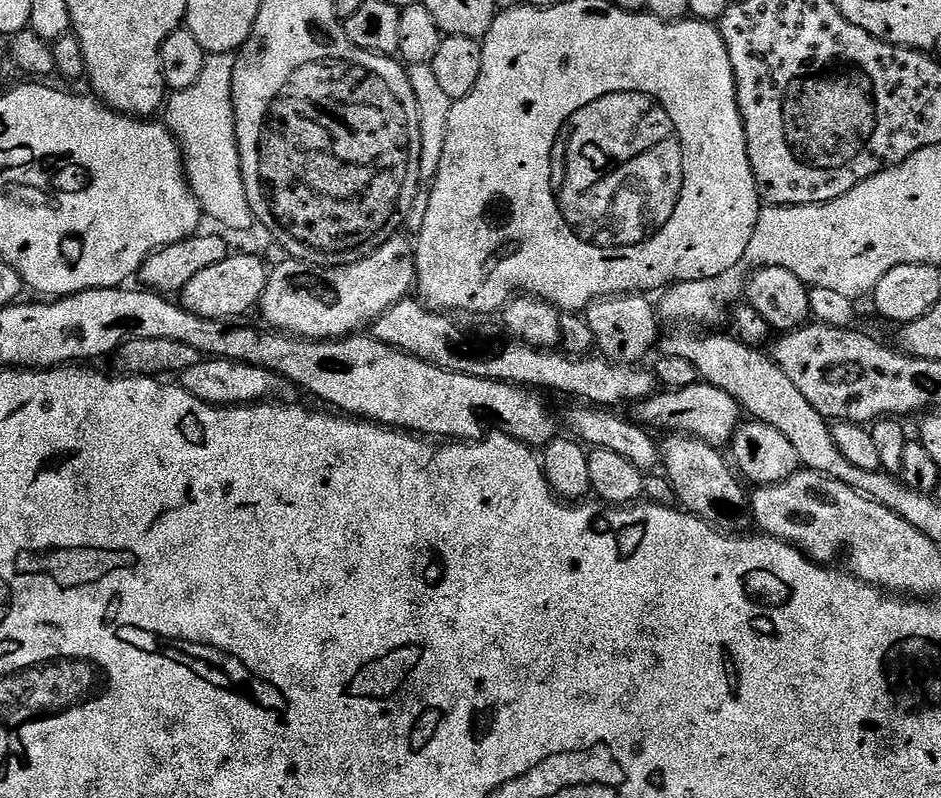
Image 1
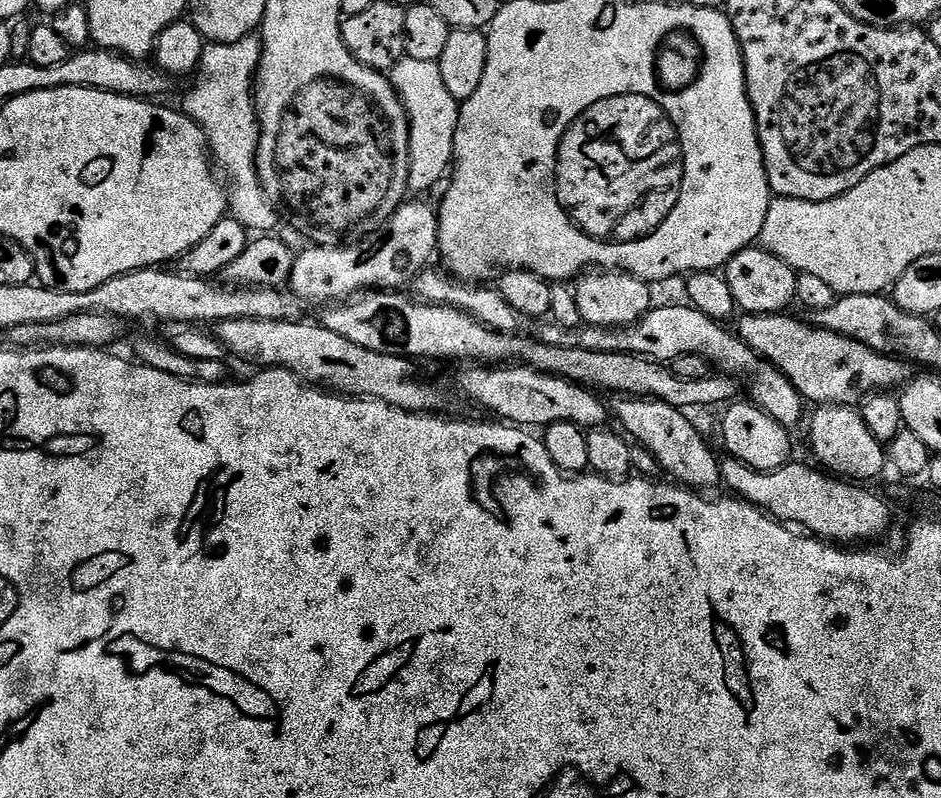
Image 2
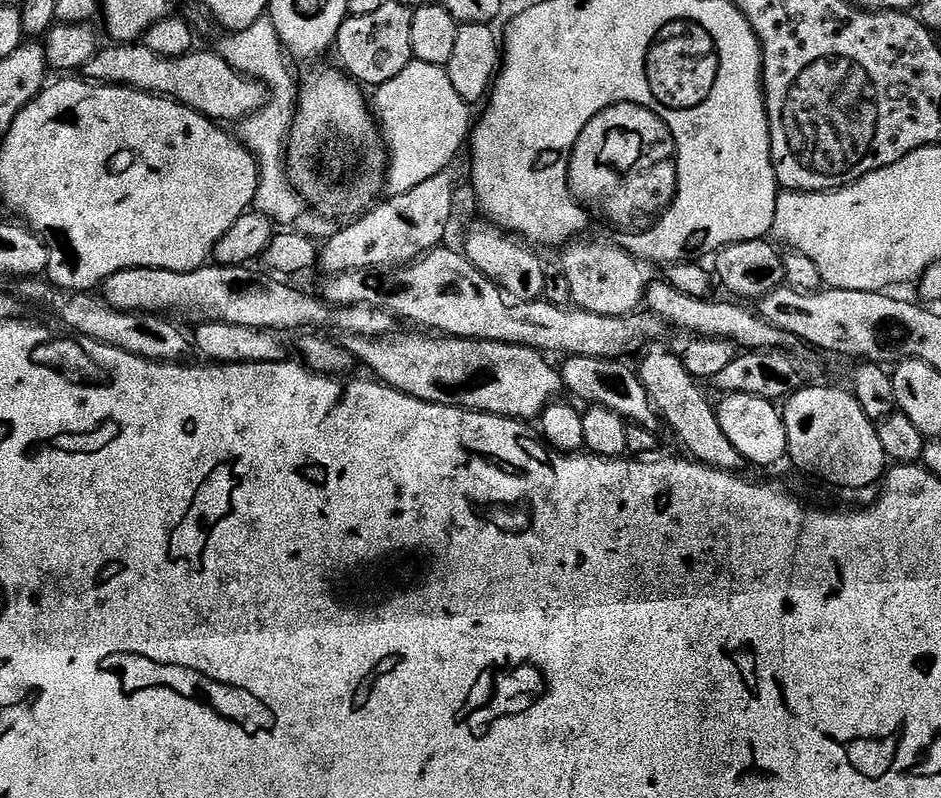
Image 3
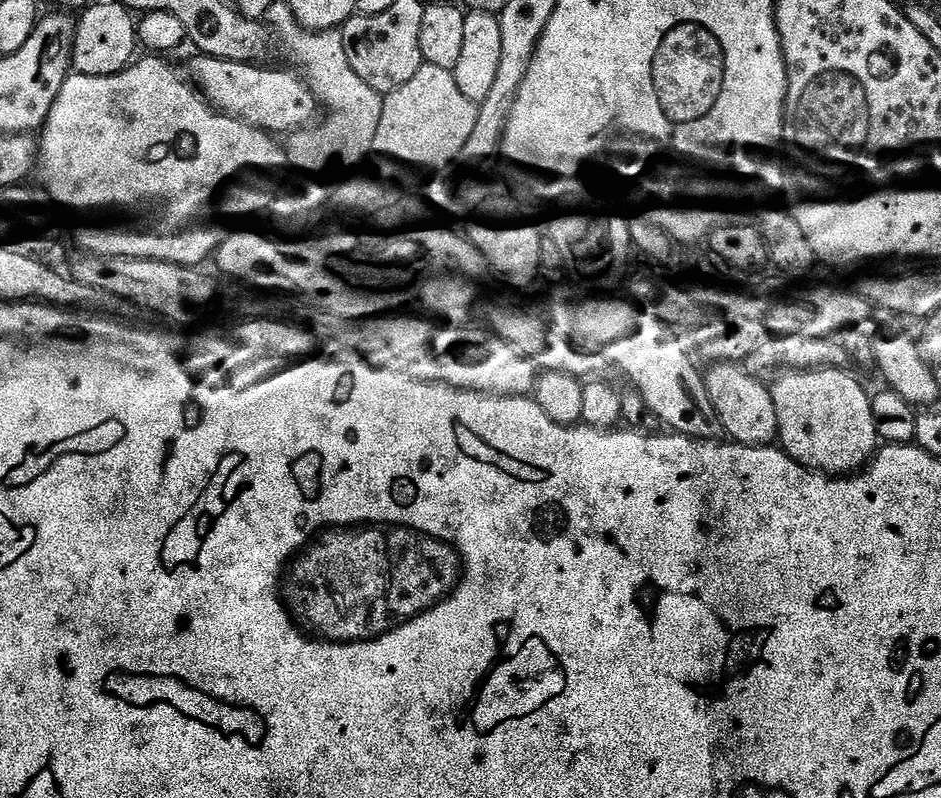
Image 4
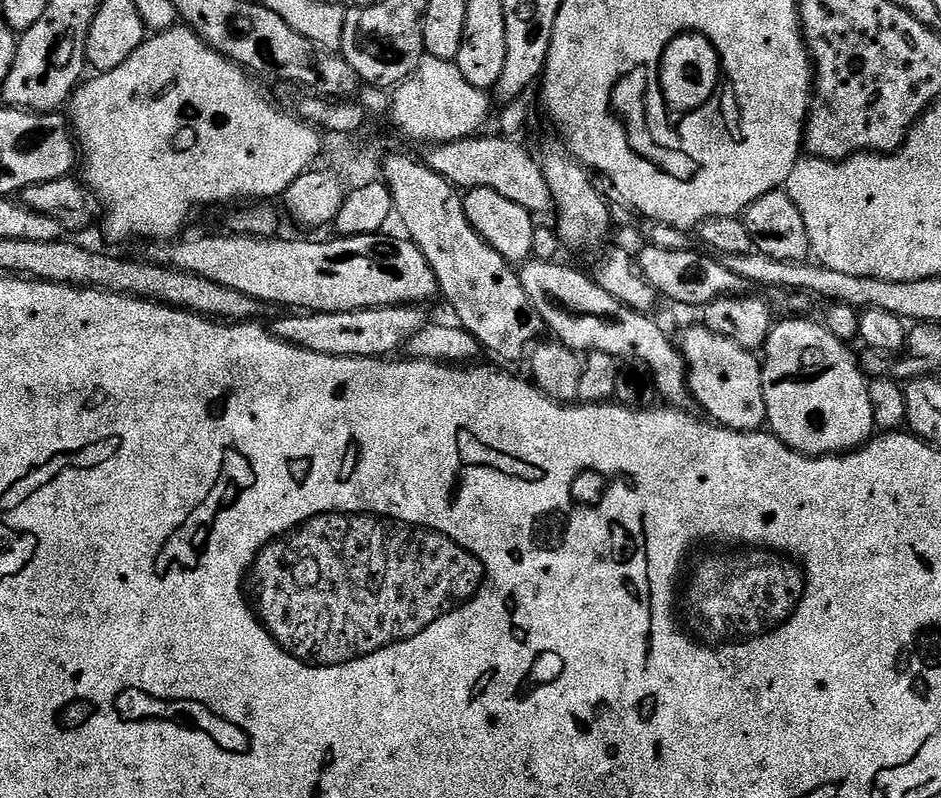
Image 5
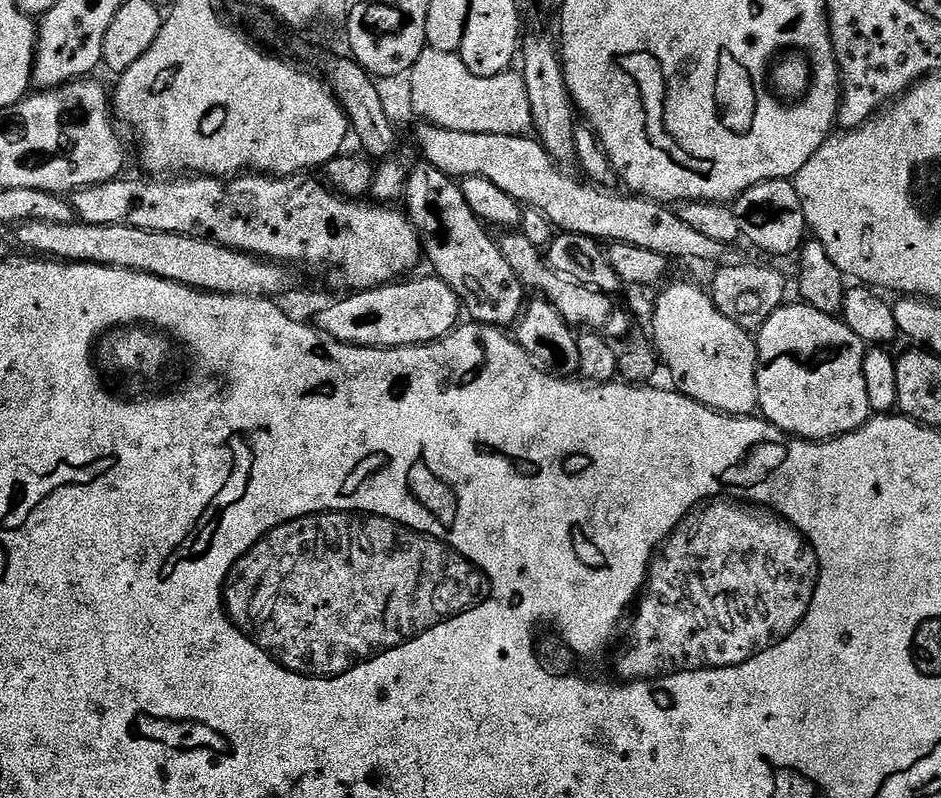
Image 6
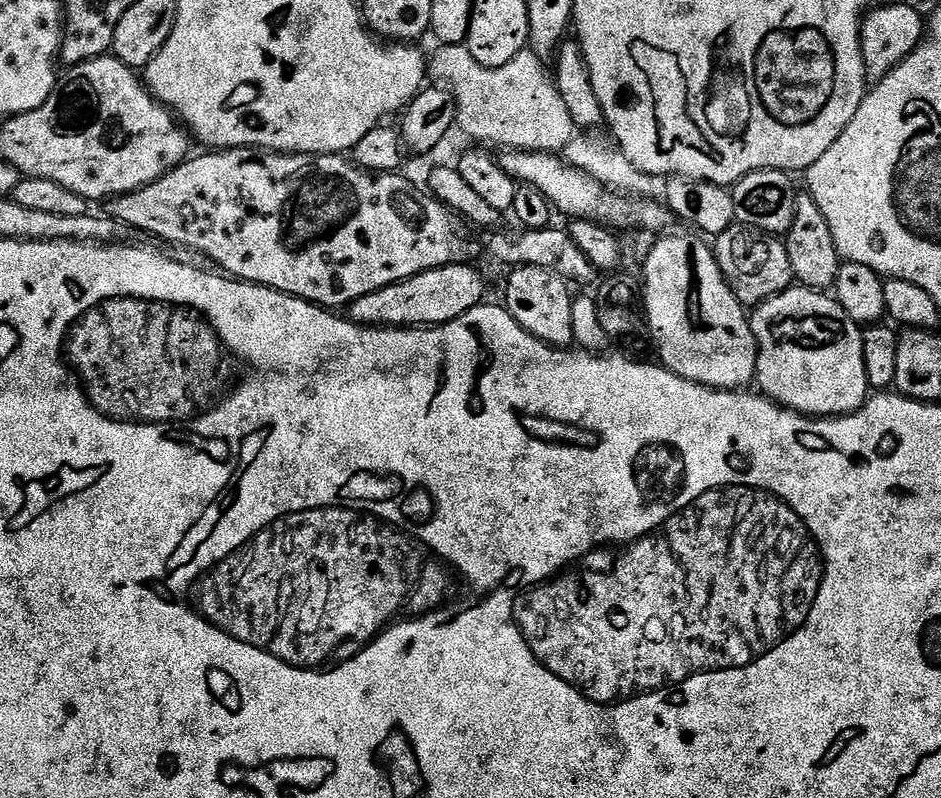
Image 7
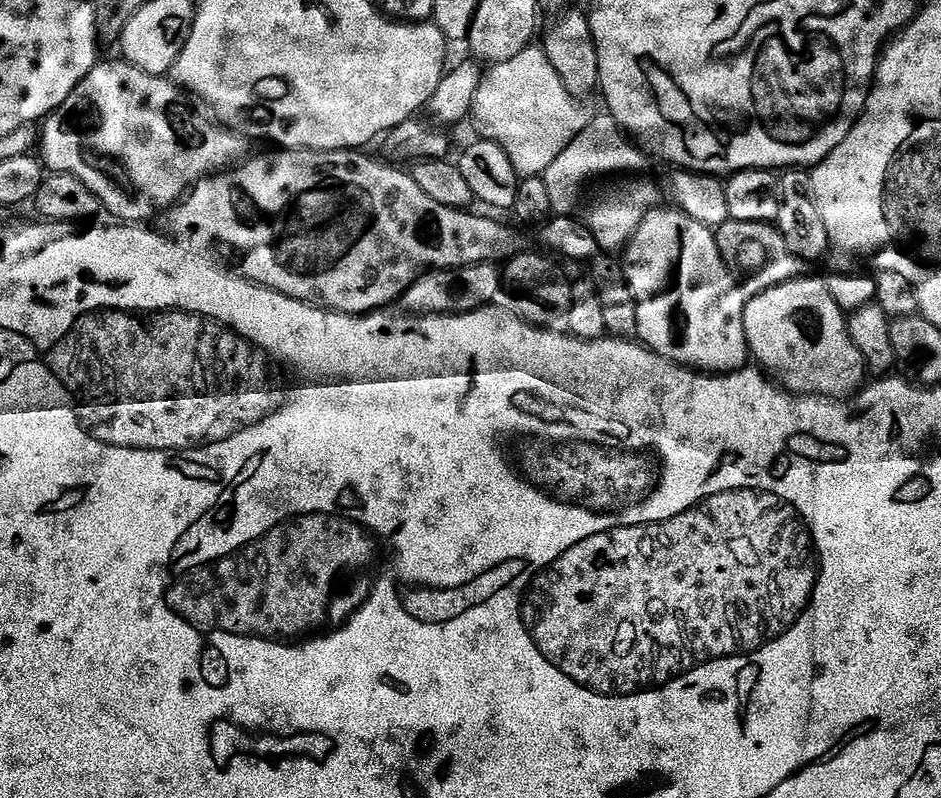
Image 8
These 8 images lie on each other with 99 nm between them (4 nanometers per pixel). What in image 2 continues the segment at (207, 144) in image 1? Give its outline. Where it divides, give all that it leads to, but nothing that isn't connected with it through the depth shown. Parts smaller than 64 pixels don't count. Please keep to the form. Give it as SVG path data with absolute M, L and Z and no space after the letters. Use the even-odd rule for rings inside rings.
M254 34L229 44L205 43L198 69L201 80L185 94L182 110L204 129L215 167L221 173L229 172L232 175L232 188L230 184L227 193L230 216L249 233L272 234L276 232L276 223L282 220L282 216L266 198L256 173L260 121L256 110L254 81L261 54L260 39Z

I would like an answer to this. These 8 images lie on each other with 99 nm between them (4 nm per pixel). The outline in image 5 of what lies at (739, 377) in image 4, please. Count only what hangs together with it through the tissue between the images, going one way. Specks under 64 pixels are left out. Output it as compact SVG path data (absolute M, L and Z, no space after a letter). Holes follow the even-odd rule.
M703 326L686 329L684 337L678 340L678 347L688 365L691 399L695 403L697 400L715 423L736 432L759 432L765 427L768 415L766 398L762 394L761 361L757 357L755 360L749 349Z

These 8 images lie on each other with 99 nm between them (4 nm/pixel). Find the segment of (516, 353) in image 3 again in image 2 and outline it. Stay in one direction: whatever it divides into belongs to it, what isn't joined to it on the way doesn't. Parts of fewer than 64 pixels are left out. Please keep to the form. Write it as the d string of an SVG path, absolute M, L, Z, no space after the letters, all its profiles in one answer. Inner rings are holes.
M468 366L457 378L460 392L480 408L493 412L493 417L512 426L540 430L549 424L566 422L585 430L600 430L610 420L610 412L595 391L561 376L551 376L523 366Z

